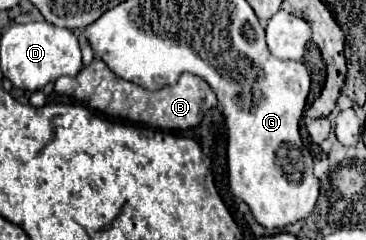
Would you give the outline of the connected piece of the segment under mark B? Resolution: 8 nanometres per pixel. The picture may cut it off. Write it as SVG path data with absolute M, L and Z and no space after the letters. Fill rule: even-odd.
M93 60L89 66L81 68L77 76L61 76L55 82L55 90L61 94L69 94L79 100L83 106L97 110L109 118L123 118L131 122L149 124L161 130L187 130L197 126L203 120L203 114L217 106L217 98L209 84L193 74L181 74L179 82L173 86L165 86L161 90L149 92L137 84L131 84L119 76L115 76L103 60Z

